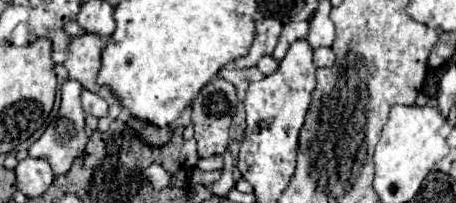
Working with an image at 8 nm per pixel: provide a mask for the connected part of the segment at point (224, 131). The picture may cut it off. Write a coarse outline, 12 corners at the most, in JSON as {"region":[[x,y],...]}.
{"region":[[215,77],[191,103],[199,157],[229,149],[235,87]]}

